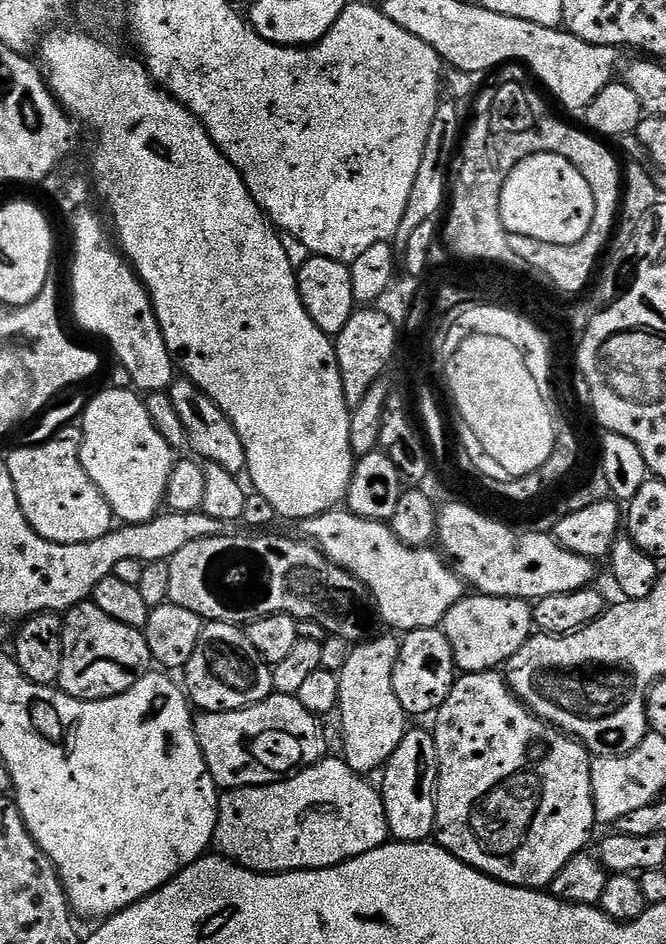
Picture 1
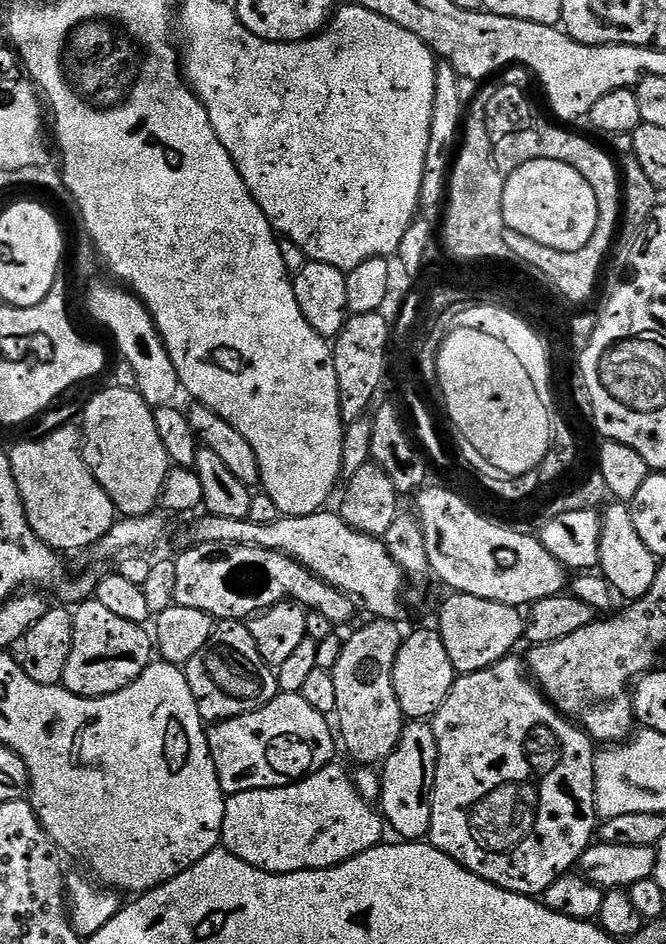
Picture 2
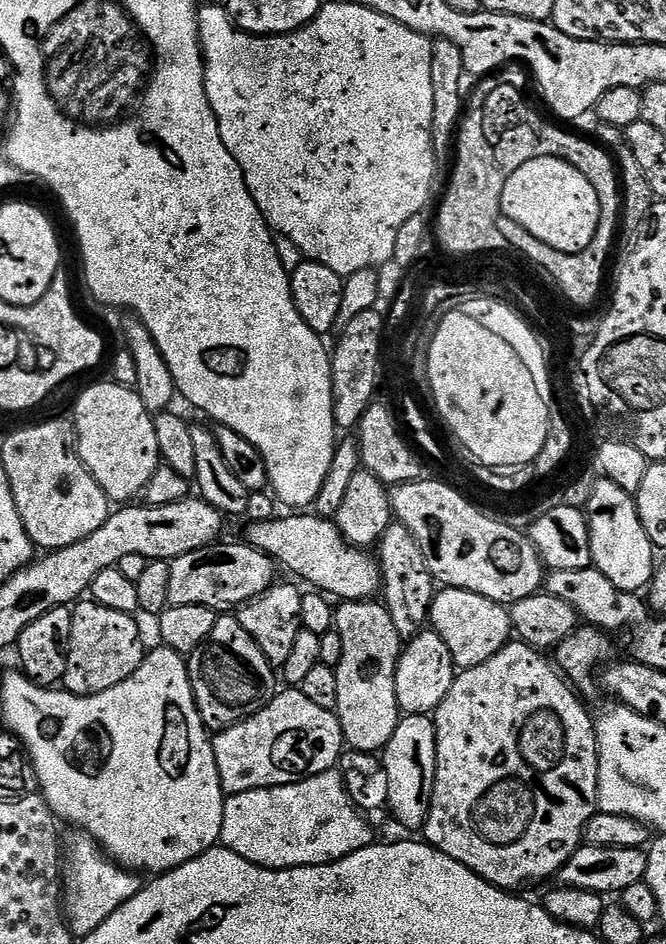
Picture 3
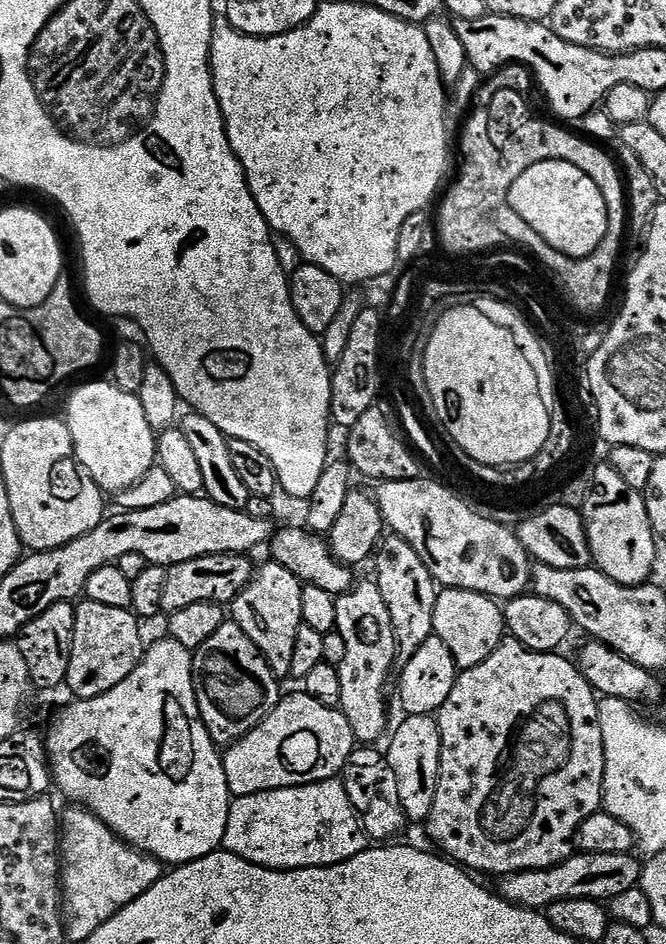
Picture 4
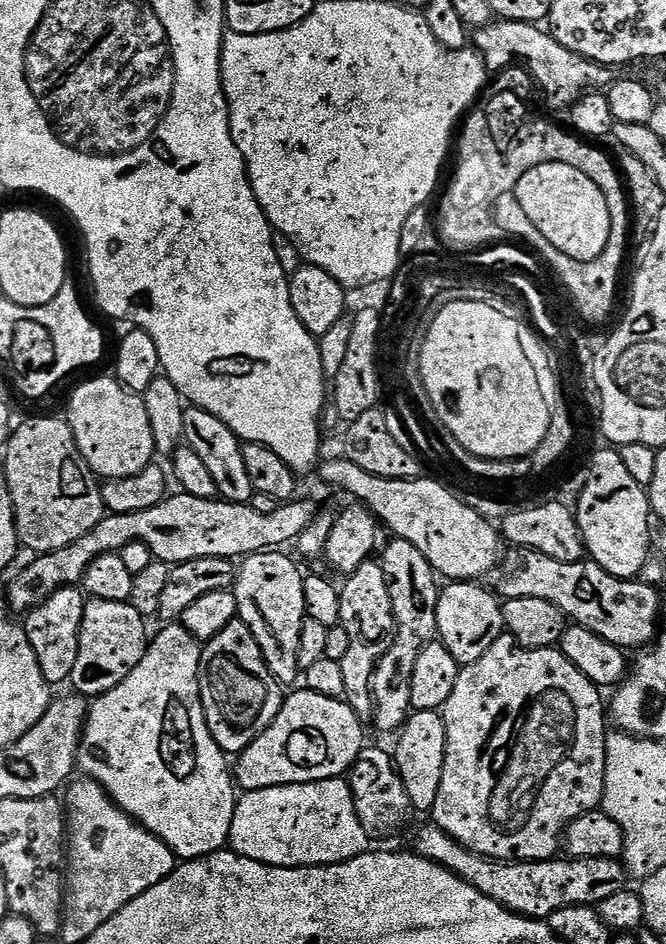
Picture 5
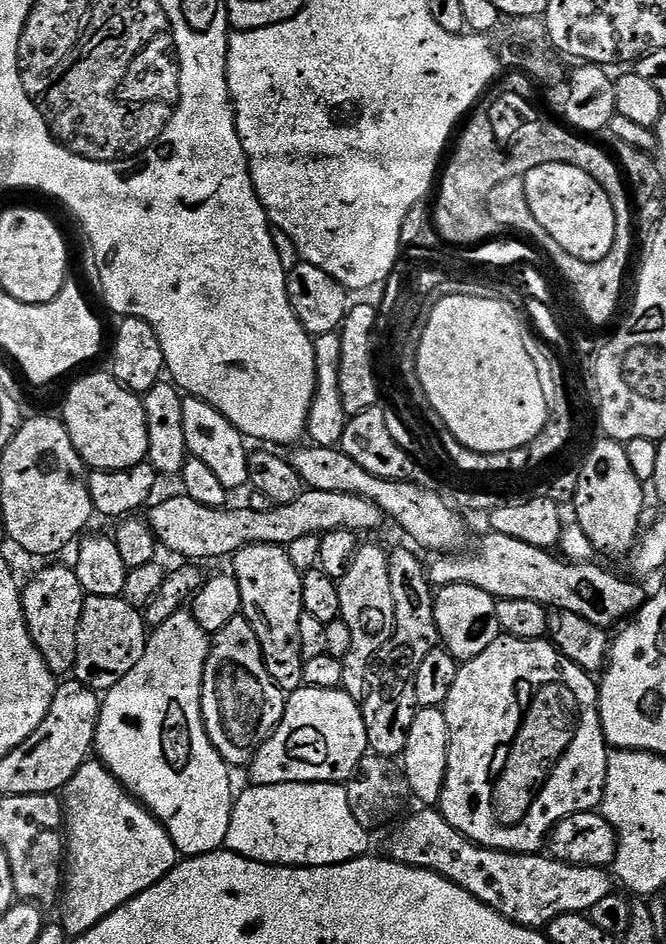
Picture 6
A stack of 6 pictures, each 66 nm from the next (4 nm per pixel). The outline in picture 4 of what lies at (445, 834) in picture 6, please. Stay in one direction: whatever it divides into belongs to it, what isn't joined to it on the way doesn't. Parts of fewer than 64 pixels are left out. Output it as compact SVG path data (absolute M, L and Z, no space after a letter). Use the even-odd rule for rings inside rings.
M632 852L626 854L573 854L561 864L542 870L511 872L509 876L499 877L498 894L520 908L547 910L551 904L563 900L598 900L607 902L618 898L625 890L637 887L642 869L641 861L635 860Z

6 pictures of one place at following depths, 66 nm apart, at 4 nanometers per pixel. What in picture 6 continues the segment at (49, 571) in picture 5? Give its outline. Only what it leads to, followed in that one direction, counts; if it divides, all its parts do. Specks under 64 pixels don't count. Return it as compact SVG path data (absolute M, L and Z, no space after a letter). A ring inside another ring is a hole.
M305 490L300 497L289 504L277 504L266 514L257 514L255 510L250 510L246 506L240 506L237 512L231 512L231 507L207 508L202 506L202 502L194 502L190 497L183 494L172 496L169 500L164 500L161 504L151 505L152 513L146 516L148 524L152 527L152 533L156 535L161 549L169 548L172 552L177 552L180 556L185 556L185 561L200 562L196 560L216 560L219 556L231 558L240 551L241 548L251 544L279 544L286 546L290 542L298 542L298 538L307 536L320 536L325 532L334 530L346 530L363 534L372 532L380 523L385 523L384 511L377 504L355 496L354 494L330 494L326 490Z

